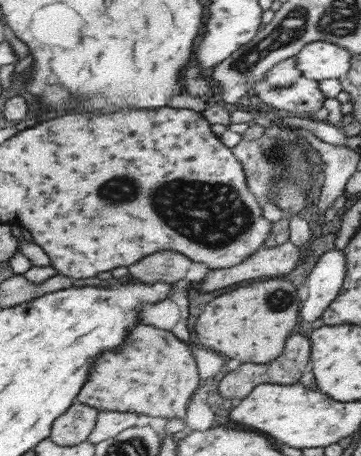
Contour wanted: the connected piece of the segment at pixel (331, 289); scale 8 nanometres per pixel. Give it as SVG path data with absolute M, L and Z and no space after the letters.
M339 249L334 250L336 252L332 253L323 253L320 255L312 264L310 264L308 274L305 280L305 286L307 286L307 298L305 301L300 303L301 311L299 315L308 321L309 323L318 324L320 315L325 311L325 308L337 295L337 291L339 291L343 278L345 277L345 262L342 259L344 255L343 250Z

